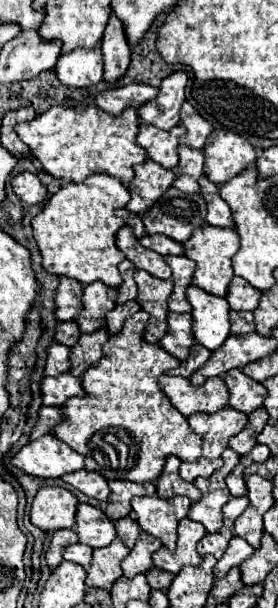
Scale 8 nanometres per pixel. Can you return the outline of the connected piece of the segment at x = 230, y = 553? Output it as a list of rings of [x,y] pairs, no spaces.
[[[232,537],[232,541],[230,541],[226,553],[222,555],[222,559],[220,559],[220,561],[216,563],[216,567],[214,567],[214,577],[216,577],[216,579],[226,577],[226,573],[228,573],[232,567],[240,565],[240,563],[242,563],[244,559],[248,559],[252,553],[254,553],[254,549],[252,549],[242,537]]]

